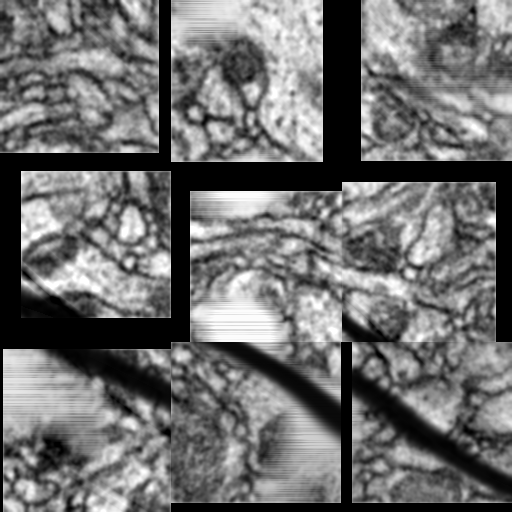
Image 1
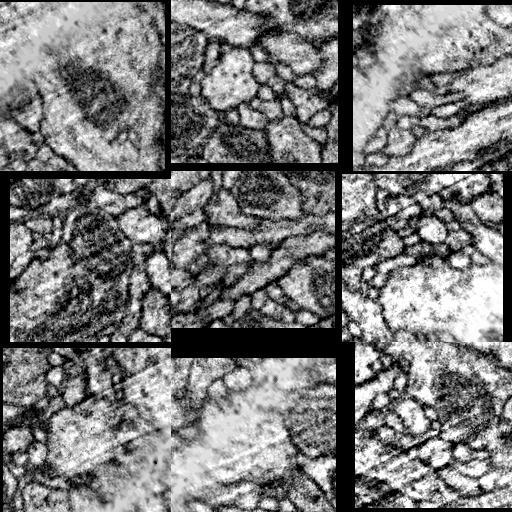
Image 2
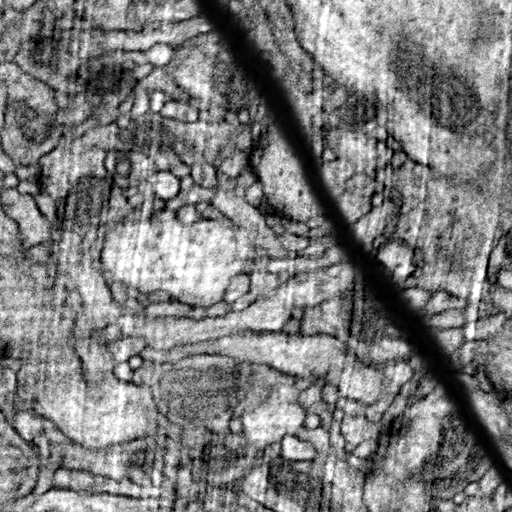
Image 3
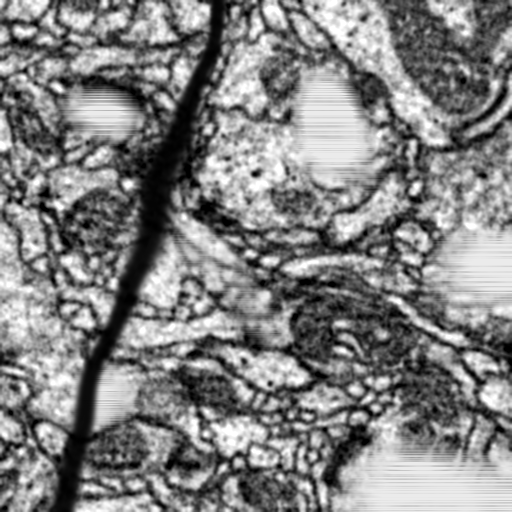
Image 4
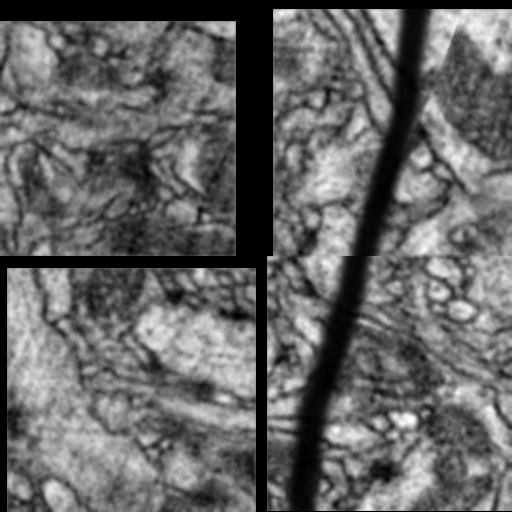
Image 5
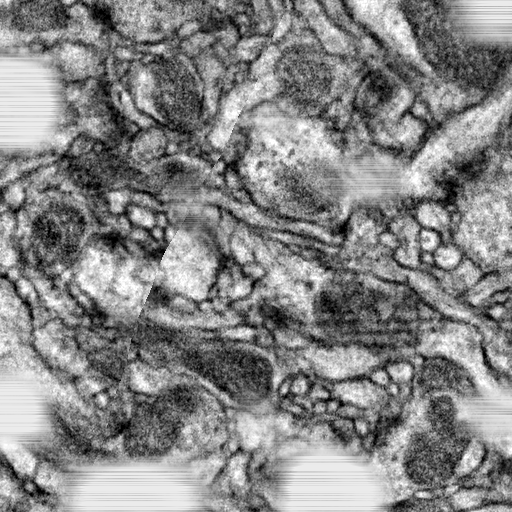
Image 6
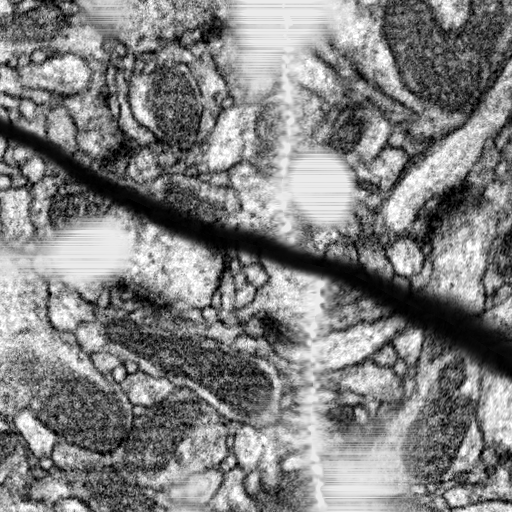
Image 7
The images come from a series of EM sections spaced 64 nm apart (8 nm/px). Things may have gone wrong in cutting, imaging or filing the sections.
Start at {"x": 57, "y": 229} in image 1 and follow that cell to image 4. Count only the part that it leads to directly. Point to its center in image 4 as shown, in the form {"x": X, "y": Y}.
{"x": 390, "y": 199}

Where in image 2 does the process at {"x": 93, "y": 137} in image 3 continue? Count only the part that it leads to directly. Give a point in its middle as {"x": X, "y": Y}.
{"x": 387, "y": 179}

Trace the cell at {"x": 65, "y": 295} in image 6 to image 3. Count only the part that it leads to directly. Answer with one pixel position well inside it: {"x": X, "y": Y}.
{"x": 72, "y": 244}

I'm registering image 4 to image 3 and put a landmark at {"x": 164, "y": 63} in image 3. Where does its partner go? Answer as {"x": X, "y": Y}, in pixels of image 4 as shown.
{"x": 165, "y": 82}

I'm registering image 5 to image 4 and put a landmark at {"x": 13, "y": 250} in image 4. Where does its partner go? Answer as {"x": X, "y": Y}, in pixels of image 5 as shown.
{"x": 39, "y": 310}

